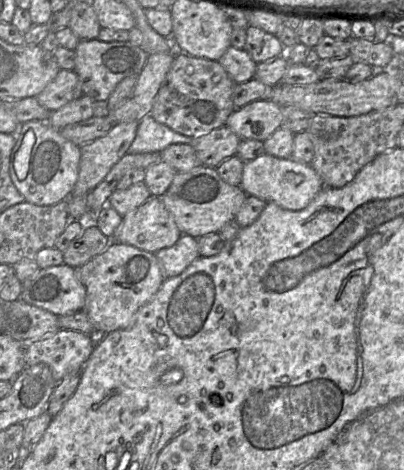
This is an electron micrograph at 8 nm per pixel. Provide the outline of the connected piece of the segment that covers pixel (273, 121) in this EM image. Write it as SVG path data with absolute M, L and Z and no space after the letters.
M256 100L234 112L224 126L242 139L264 141L282 123L282 107L270 100Z

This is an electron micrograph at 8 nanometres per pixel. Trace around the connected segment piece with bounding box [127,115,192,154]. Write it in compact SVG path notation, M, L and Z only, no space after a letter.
M151 115L139 121L135 139L128 154L160 153L173 144L191 144L192 138L179 134L158 123Z

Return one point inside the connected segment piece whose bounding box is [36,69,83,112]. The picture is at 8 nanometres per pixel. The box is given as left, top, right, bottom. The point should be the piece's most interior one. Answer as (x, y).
(65, 87)

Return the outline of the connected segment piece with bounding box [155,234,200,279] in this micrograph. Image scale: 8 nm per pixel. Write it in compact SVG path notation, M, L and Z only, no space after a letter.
M182 234L173 246L159 250L155 256L165 279L178 276L200 256L197 239Z

